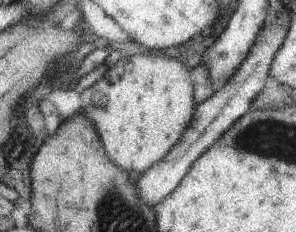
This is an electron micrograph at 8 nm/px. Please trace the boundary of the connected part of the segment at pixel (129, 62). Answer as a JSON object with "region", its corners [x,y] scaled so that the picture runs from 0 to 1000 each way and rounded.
{"region":[[[490,220],[486,233],[446,241],[416,224],[405,259],[365,293],[331,353],[270,401],[270,461],[243,500],[297,500],[382,707],[463,763],[547,690],[608,612],[659,474],[652,358],[642,302],[598,250],[574,250],[527,220]]]}

